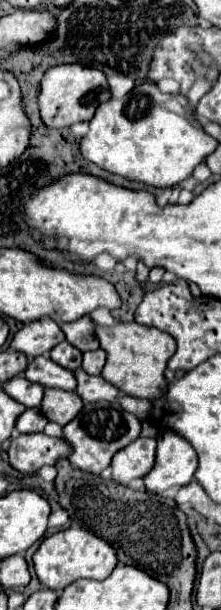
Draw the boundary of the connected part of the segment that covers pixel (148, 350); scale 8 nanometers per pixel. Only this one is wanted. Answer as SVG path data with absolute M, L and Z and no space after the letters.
M117 323L115 327L97 327L95 329L97 339L101 343L101 349L107 353L107 363L103 367L103 377L113 383L123 393L135 397L135 399L161 399L167 391L167 379L165 369L167 361L173 357L175 351L175 339L159 331L155 327L145 327L139 323Z

